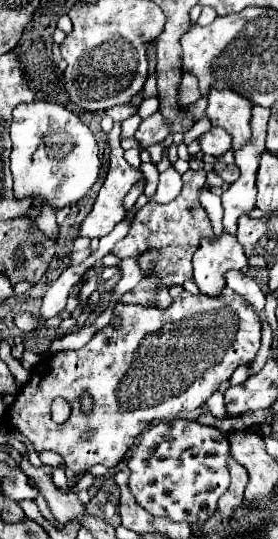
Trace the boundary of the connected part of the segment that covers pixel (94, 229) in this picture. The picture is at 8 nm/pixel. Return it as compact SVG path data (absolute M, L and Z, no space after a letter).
M114 123L113 131L109 133L109 147L111 151L107 179L105 179L105 183L103 183L103 187L101 187L101 191L99 191L99 195L97 195L97 199L95 199L91 211L89 211L89 215L85 217L85 221L83 221L81 227L79 227L79 235L85 235L85 237L103 237L103 235L111 233L111 229L125 217L123 197L127 195L127 191L129 191L129 189L139 181L139 177L141 177L141 171L133 169L133 167L125 161L125 157L123 157L123 147L121 147L121 143L119 143L119 129L121 129L121 125Z

